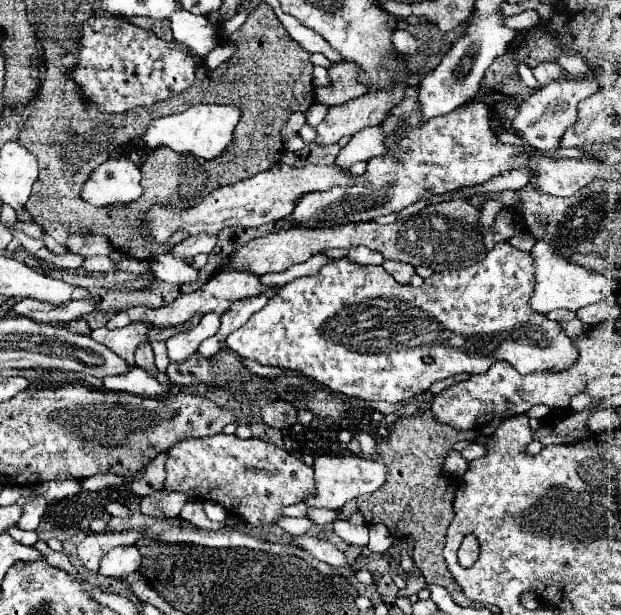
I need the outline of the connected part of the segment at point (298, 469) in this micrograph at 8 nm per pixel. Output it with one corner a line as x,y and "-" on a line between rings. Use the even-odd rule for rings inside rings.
215,434
207,438
189,438
183,442
177,442
169,450
169,460
167,460
167,480
165,480
165,490
167,492
185,492
187,496
191,492
197,494
199,500
211,500
221,504
227,514
239,516
251,526
265,526
265,524
275,524
277,520
285,518
283,508
305,502
311,494
315,494
315,470
307,466
299,456
293,452
279,448
271,442
265,442
261,438
249,438
241,440
235,434

